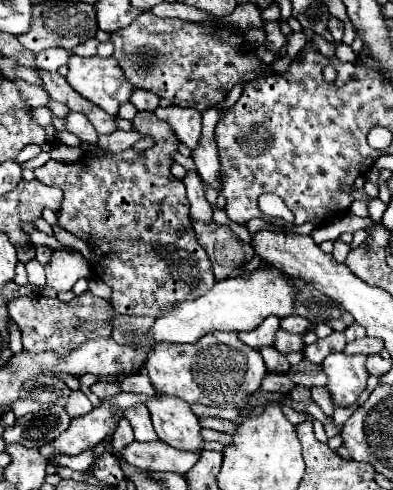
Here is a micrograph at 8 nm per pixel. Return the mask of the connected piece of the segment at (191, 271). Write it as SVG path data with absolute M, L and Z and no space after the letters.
M139 111L133 119L133 131L141 133L141 137L153 137L155 145L137 153L133 149L121 151L117 155L89 155L85 153L81 159L73 163L61 163L49 159L43 167L35 169L35 179L43 185L59 187L63 191L63 203L59 209L59 227L83 239L93 253L91 267L97 277L107 283L113 291L111 303L117 313L123 315L151 315L161 317L169 313L177 303L201 297L215 285L215 277L211 273L211 261L207 261L207 253L197 243L189 213L187 213L187 195L183 181L171 175L173 155L177 153L179 139L171 131L171 127L155 117L155 113Z

